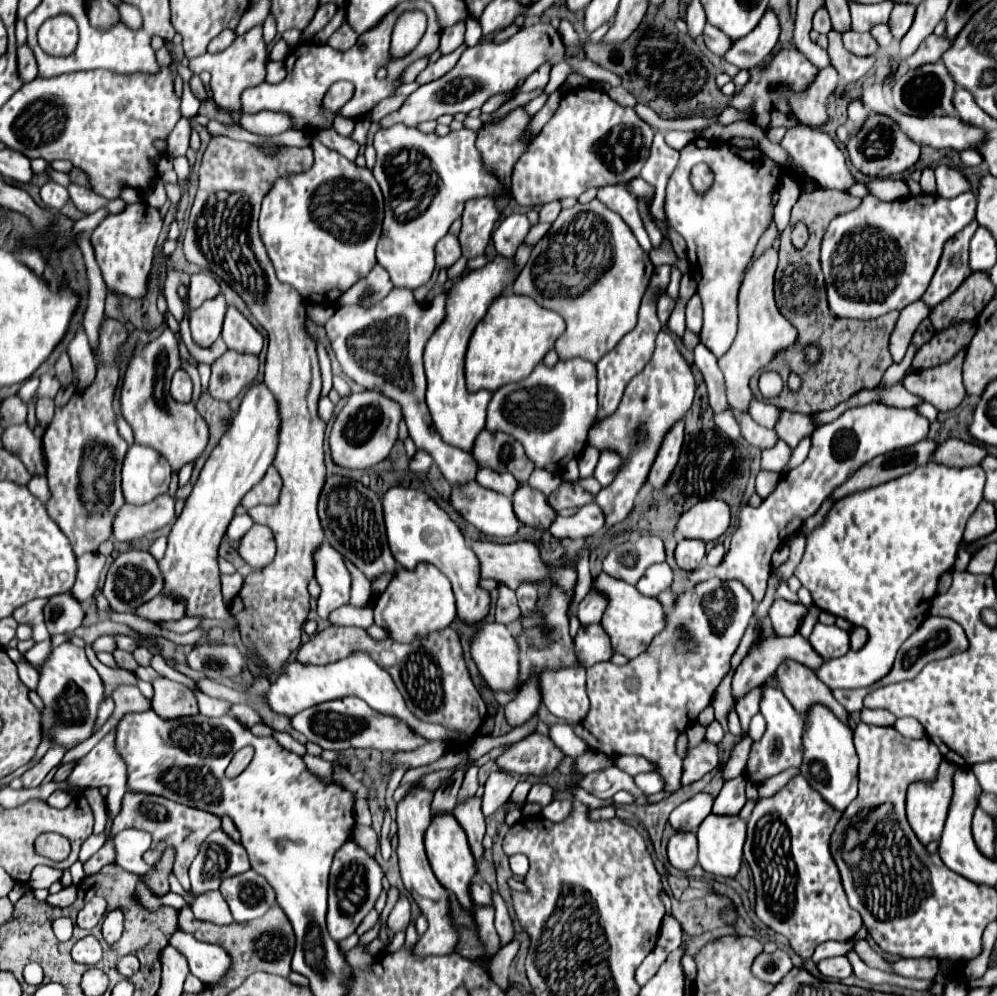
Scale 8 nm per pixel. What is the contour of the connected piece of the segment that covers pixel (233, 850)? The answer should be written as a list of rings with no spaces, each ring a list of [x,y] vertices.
[[[222,829],[208,835],[200,845],[196,859],[190,865],[190,891],[178,891],[186,905],[194,903],[200,893],[220,887],[220,881],[232,875],[240,875],[250,869],[246,849],[242,843],[234,843]]]

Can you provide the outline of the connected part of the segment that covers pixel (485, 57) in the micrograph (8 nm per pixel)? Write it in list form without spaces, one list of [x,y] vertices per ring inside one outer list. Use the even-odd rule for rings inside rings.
[[[534,23],[528,27],[522,27],[514,37],[510,37],[504,43],[484,41],[474,47],[468,47],[456,67],[448,71],[444,77],[422,85],[418,91],[414,91],[408,101],[394,113],[386,115],[380,125],[392,127],[396,123],[404,123],[408,127],[416,127],[422,121],[438,119],[444,113],[456,115],[456,113],[468,113],[472,109],[478,109],[496,93],[512,91],[520,79],[526,79],[530,73],[534,73],[540,65],[546,61],[552,61],[552,65],[560,61],[568,61],[564,57],[564,43],[560,39],[560,33],[550,23]]]

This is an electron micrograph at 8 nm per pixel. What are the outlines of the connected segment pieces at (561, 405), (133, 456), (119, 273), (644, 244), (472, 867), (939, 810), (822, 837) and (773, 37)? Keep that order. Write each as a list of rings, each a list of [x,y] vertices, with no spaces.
[[[568,359],[558,361],[554,367],[546,367],[544,363],[538,363],[528,375],[528,379],[508,383],[500,387],[488,405],[488,419],[486,429],[488,431],[504,431],[518,439],[526,451],[526,455],[534,461],[538,469],[546,469],[550,473],[562,473],[564,465],[582,453],[586,447],[588,427],[592,427],[592,421],[596,417],[596,365],[588,363],[586,359]]]
[[[132,445],[122,467],[122,491],[126,503],[146,505],[162,493],[168,493],[170,467],[158,451],[144,445]]]
[[[144,201],[128,205],[120,215],[108,215],[90,235],[92,247],[96,251],[96,261],[100,265],[106,289],[116,295],[126,295],[130,299],[142,299],[148,293],[148,279],[154,261],[154,249],[162,231],[164,217],[158,209]]]
[[[614,185],[614,187],[602,187],[598,189],[598,199],[610,207],[614,213],[618,213],[626,223],[628,227],[632,229],[634,237],[638,239],[640,247],[650,253],[652,251],[652,245],[650,245],[650,239],[648,239],[648,233],[644,229],[644,223],[642,223],[642,217],[638,213],[638,199],[630,193],[630,191],[624,191],[622,185]]]
[[[438,813],[432,817],[432,823],[430,827],[426,829],[426,835],[424,835],[424,843],[426,843],[426,855],[430,859],[430,865],[432,865],[432,871],[434,875],[438,877],[438,881],[448,889],[452,891],[458,901],[468,909],[472,911],[472,899],[468,895],[468,887],[470,887],[470,881],[476,873],[476,861],[472,857],[472,851],[468,847],[468,841],[466,841],[466,835],[464,835],[464,829],[456,823],[456,817],[452,813]]]
[[[942,761],[934,783],[912,783],[908,787],[908,821],[922,845],[940,841],[948,807],[952,801],[952,775],[956,765]]]
[[[802,775],[794,777],[780,793],[770,799],[760,799],[748,821],[748,837],[744,843],[744,859],[748,861],[754,873],[756,885],[756,905],[754,911],[762,923],[766,923],[776,933],[784,935],[794,953],[810,959],[814,949],[830,939],[844,941],[854,937],[862,929],[862,919],[858,911],[848,905],[846,893],[842,889],[838,867],[830,855],[828,841],[830,835],[842,817],[840,811],[830,807],[818,791],[814,791]]]
[[[768,7],[758,27],[752,29],[746,37],[734,41],[732,51],[724,55],[728,63],[734,63],[738,69],[752,69],[760,65],[776,47],[780,37],[780,21],[776,11]]]

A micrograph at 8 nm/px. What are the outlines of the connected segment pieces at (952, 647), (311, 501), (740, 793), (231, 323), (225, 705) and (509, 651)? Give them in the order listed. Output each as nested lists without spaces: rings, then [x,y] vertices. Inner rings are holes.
[[[930,615],[930,617],[926,617],[926,621],[922,623],[920,631],[916,631],[916,633],[914,633],[910,639],[906,639],[906,643],[900,647],[892,671],[890,671],[886,677],[882,677],[880,681],[876,681],[870,689],[880,689],[880,687],[886,687],[886,685],[890,685],[890,683],[900,683],[900,681],[906,681],[906,679],[914,679],[926,663],[936,661],[936,659],[944,659],[944,657],[954,655],[954,653],[960,653],[960,651],[964,651],[966,647],[968,647],[968,639],[966,639],[962,627],[960,627],[956,621],[946,619],[946,617],[934,617],[934,615]]]
[[[211,137],[204,152],[204,157],[202,157],[200,185],[198,185],[196,201],[192,205],[192,213],[190,213],[186,235],[184,235],[186,259],[196,263],[198,267],[208,269],[210,273],[222,277],[246,301],[246,305],[252,311],[254,319],[268,331],[268,337],[270,337],[270,347],[268,347],[268,357],[266,357],[266,379],[264,381],[270,387],[270,391],[276,395],[278,403],[280,403],[282,429],[280,429],[278,451],[276,451],[276,457],[274,457],[274,467],[282,475],[284,487],[282,487],[278,505],[272,505],[272,507],[258,505],[258,507],[248,509],[246,513],[252,517],[254,523],[268,525],[274,531],[278,553],[276,553],[276,559],[270,565],[266,565],[266,567],[262,567],[258,571],[252,571],[244,579],[244,585],[242,585],[240,593],[234,597],[234,601],[230,605],[230,613],[240,623],[240,633],[242,633],[244,645],[246,647],[254,645],[260,651],[260,655],[264,657],[264,663],[266,663],[264,671],[268,671],[268,673],[280,671],[284,661],[290,657],[290,653],[300,647],[302,625],[306,623],[308,611],[310,611],[308,583],[314,577],[314,559],[312,559],[312,555],[314,555],[316,547],[320,547],[320,543],[324,543],[324,531],[322,531],[316,507],[318,507],[318,497],[320,497],[320,491],[322,491],[324,479],[326,479],[324,451],[322,451],[326,423],[318,415],[318,399],[320,399],[320,391],[322,391],[322,379],[320,379],[320,367],[318,367],[318,357],[316,357],[316,341],[306,331],[306,301],[302,299],[302,295],[296,289],[292,289],[286,283],[280,283],[276,279],[274,267],[272,267],[272,263],[270,263],[270,259],[266,255],[264,243],[262,243],[260,233],[258,233],[258,215],[260,215],[260,203],[262,203],[264,195],[270,191],[272,183],[280,175],[308,171],[308,167],[312,167],[312,161],[314,161],[314,155],[312,155],[310,147],[304,147],[304,149],[290,147],[290,149],[284,149],[280,155],[268,157],[268,155],[260,153],[260,149],[256,145],[238,142],[228,137]],[[238,599],[246,601],[248,605],[238,607]],[[252,607],[256,607],[258,613],[262,613],[260,617],[266,619],[266,623],[262,623],[264,625],[262,631],[256,631],[256,627],[252,623],[252,615],[248,611]]]
[[[736,777],[736,779],[726,781],[720,795],[714,799],[712,813],[716,813],[716,815],[738,815],[746,803],[744,785],[746,785],[744,777]]]
[[[232,305],[226,311],[222,339],[228,345],[228,349],[244,353],[244,355],[246,353],[258,355],[262,351],[262,343],[264,343],[262,335],[256,331],[256,327]]]
[[[194,689],[194,695],[196,695],[196,701],[198,701],[200,713],[202,713],[202,715],[208,715],[208,717],[224,715],[224,713],[228,713],[228,709],[232,707],[232,703],[222,701],[222,699],[208,697],[208,695],[206,695],[206,693],[202,693],[200,689]]]
[[[480,623],[476,627],[476,635],[470,639],[472,645],[472,659],[476,661],[482,677],[490,685],[492,691],[516,691],[518,687],[518,673],[520,673],[520,657],[518,657],[518,643],[516,637],[508,631],[506,625],[500,623]]]

